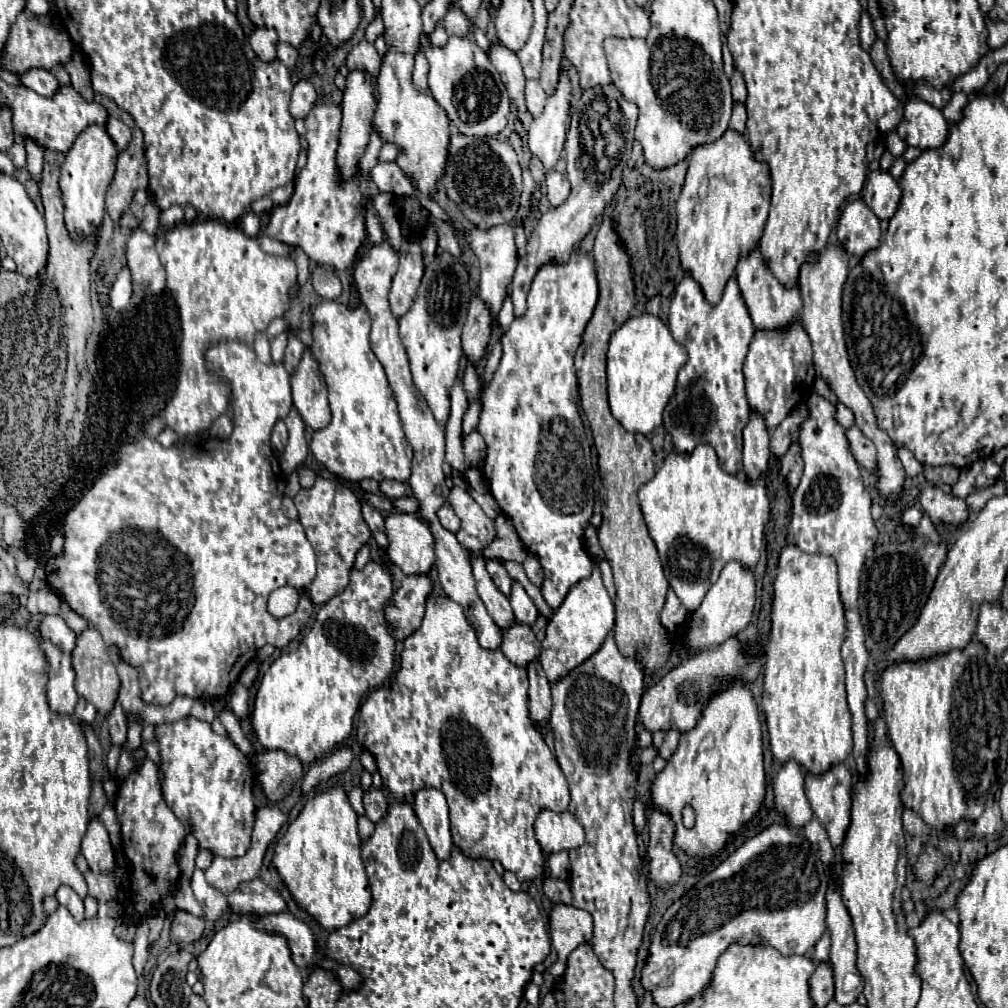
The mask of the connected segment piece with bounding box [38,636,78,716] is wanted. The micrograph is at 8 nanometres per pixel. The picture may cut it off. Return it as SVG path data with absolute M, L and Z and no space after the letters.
M42 636L40 644L46 654L46 660L50 664L48 668L48 704L54 712L72 716L74 706L78 702L78 694L74 690L74 670L72 670L72 658L66 656L60 648L56 648L52 642L44 640Z

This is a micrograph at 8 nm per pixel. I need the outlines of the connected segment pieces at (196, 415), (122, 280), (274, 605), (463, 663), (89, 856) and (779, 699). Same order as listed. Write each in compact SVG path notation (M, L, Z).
M204 220L194 224L178 224L166 232L162 232L156 238L156 252L160 256L160 262L166 268L168 274L168 290L174 294L178 310L180 310L180 322L182 322L182 368L178 376L176 394L166 402L166 410L172 410L174 414L164 414L166 424L178 434L178 438L190 438L196 436L200 430L208 430L210 424L222 416L228 408L231 391L228 381L220 376L212 374L206 368L204 352L224 340L236 340L244 342L246 346L254 344L254 336L268 328L268 324L284 316L290 304L290 288L296 282L296 266L290 258L272 256L262 252L258 238L246 236L238 228L228 228L226 224L218 220Z
M124 264L122 270L116 274L116 282L112 288L112 296L110 296L110 304L114 310L122 312L130 306L130 296L132 296L132 276L128 266Z
M278 588L270 594L270 600L268 600L268 612L276 618L284 618L288 614L292 614L296 610L296 604L298 604L298 598L300 598L300 592L294 590L294 588Z
M430 596L428 598L422 628L418 628L418 632L414 632L412 636L408 636L404 640L404 648L402 648L402 654L400 654L400 670L396 672L394 682L390 684L390 688L378 688L378 690L370 692L370 696L366 698L366 702L360 708L358 742L360 742L362 748L366 748L374 754L382 782L394 796L406 798L406 796L412 796L416 790L420 790L424 786L428 786L428 788L440 786L440 790L446 794L448 806L450 806L452 840L468 856L472 856L472 858L484 856L484 858L490 858L490 860L500 860L502 866L506 870L514 872L520 882L532 880L532 878L538 878L540 874L544 874L542 872L544 856L542 856L542 850L540 850L536 838L534 838L534 820L536 820L536 814L542 808L550 808L554 812L568 810L568 802L570 802L568 782L566 782L564 772L560 770L554 754L550 752L548 744L544 742L542 732L536 730L536 726L532 726L532 718L528 718L528 676L526 676L526 670L508 662L508 658L502 654L500 648L484 650L478 644L476 632L470 626L470 622L466 620L466 614L464 614L460 604L452 602L448 596Z
M98 816L90 818L86 838L82 840L82 854L84 854L90 870L94 870L94 872L114 868L114 854L112 854L110 838Z
M786 546L780 554L778 576L774 580L771 617L770 640L766 646L764 664L762 708L772 756L778 764L796 760L806 772L824 774L828 766L844 762L844 758L852 752L852 716L846 702L844 662L840 656L846 618L838 592L836 562L830 556L804 554L796 546Z

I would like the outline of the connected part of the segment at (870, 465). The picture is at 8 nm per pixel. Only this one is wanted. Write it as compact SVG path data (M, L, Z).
M850 426L846 430L846 438L850 442L850 452L854 454L856 462L862 464L868 472L876 470L876 446L872 440L868 440L856 426Z

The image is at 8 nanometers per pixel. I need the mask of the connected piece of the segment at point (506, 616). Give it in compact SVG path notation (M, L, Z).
M472 554L470 564L472 564L472 574L474 574L474 580L476 580L478 596L486 604L488 614L494 618L494 622L500 628L508 628L512 624L512 620L514 620L510 600L504 594L500 594L500 590L494 586L490 574L486 572L486 562L484 562L484 558L480 554Z

